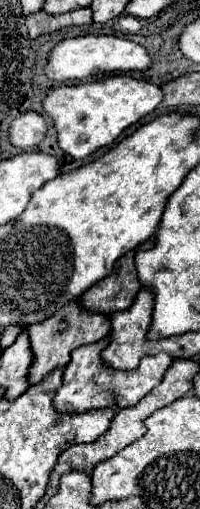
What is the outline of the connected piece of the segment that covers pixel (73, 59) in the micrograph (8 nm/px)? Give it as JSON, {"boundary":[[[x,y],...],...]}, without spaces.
{"boundary":[[[79,36],[79,38],[67,38],[51,50],[45,74],[55,82],[69,82],[69,80],[87,80],[87,78],[99,76],[99,74],[147,70],[147,68],[151,68],[151,64],[153,64],[151,54],[143,46],[139,46],[127,38]]]}

